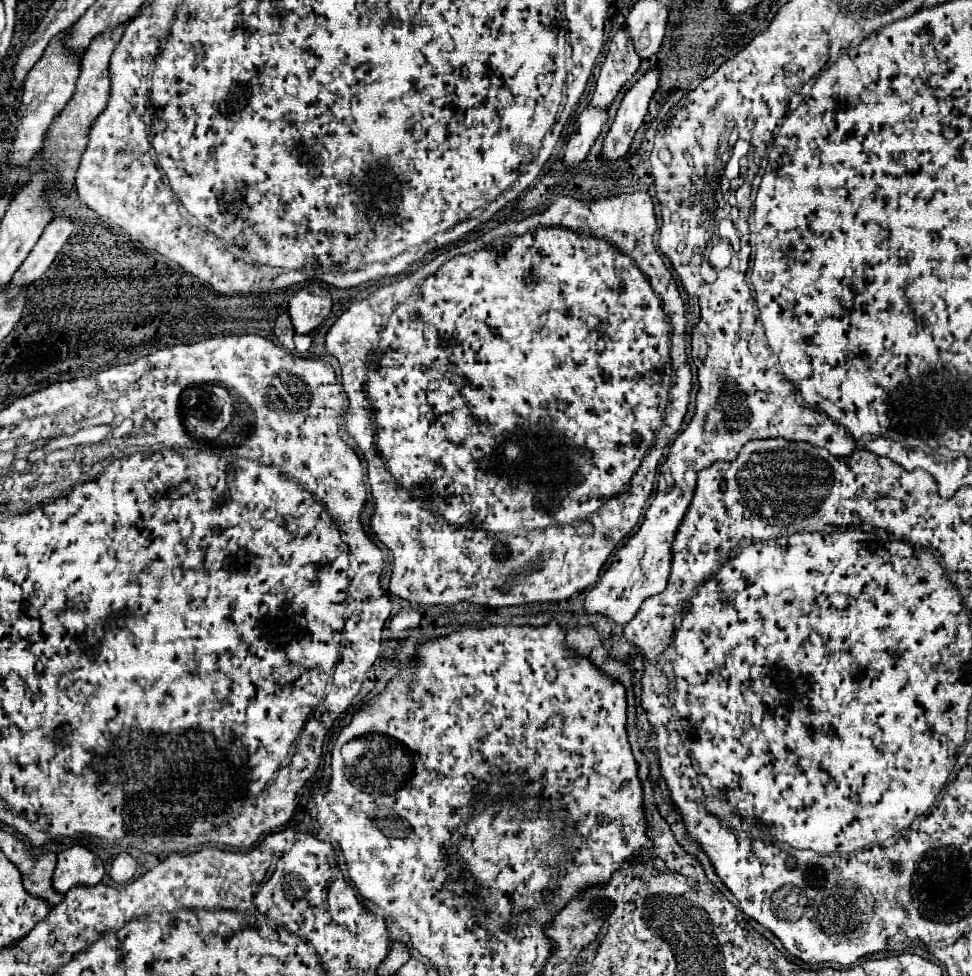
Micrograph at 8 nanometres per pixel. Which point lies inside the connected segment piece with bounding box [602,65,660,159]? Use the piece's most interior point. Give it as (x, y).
(634, 106)

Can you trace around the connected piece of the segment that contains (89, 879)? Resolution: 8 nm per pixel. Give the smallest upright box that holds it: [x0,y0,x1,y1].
[52,845,104,893]

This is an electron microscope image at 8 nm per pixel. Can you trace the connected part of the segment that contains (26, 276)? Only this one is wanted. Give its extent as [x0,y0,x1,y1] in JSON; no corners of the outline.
[12,215,74,295]

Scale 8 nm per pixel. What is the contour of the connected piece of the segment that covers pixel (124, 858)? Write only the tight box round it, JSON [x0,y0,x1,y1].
[110,853,136,883]

